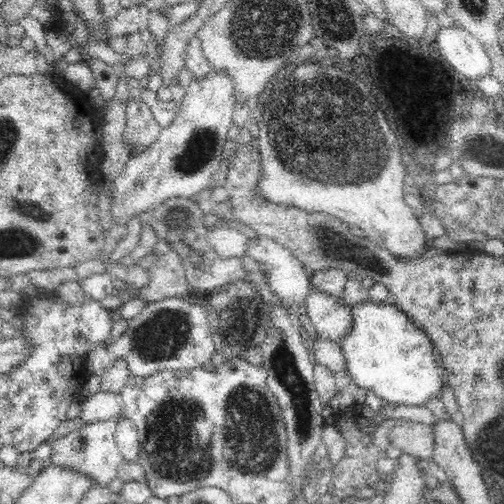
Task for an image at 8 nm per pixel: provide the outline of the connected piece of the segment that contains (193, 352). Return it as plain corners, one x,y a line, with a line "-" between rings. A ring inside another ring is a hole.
188,295
148,303
138,316
129,321
129,328
121,338
114,343
112,340
104,342
86,354
84,370
88,376
101,377
106,372
106,367
118,360
126,360
131,378
147,379
166,369
175,371
203,368
217,352
208,314
207,302
190,303

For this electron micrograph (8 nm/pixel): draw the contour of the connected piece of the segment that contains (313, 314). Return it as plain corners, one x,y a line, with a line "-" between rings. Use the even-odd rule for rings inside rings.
309,284
308,296
305,298
307,315
310,317
318,337
340,343
353,326
353,314
350,304
344,302
343,294
332,296
316,291

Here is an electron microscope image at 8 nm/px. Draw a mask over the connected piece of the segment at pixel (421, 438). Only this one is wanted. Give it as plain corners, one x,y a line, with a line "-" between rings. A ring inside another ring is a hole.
401,421
388,432
389,444
402,454
411,455
422,461
432,460
434,453
434,429
420,422

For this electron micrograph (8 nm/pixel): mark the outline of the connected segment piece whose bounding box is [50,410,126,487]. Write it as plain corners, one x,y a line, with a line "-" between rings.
120,410
120,414
110,418
110,420
81,425
63,437
56,439
52,442
51,463
56,467
78,471
80,474
93,478
96,485
108,487
111,480
117,478
118,468
124,460
115,441
115,426
122,417
126,417
124,410

